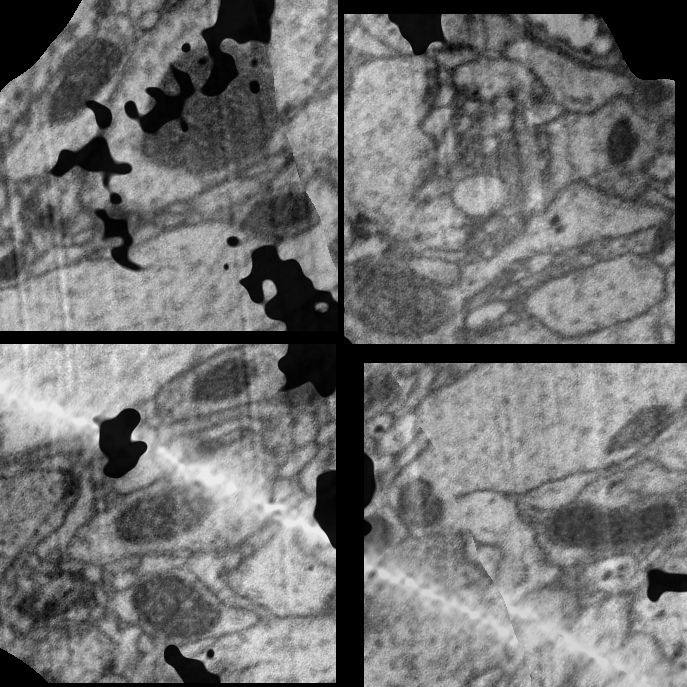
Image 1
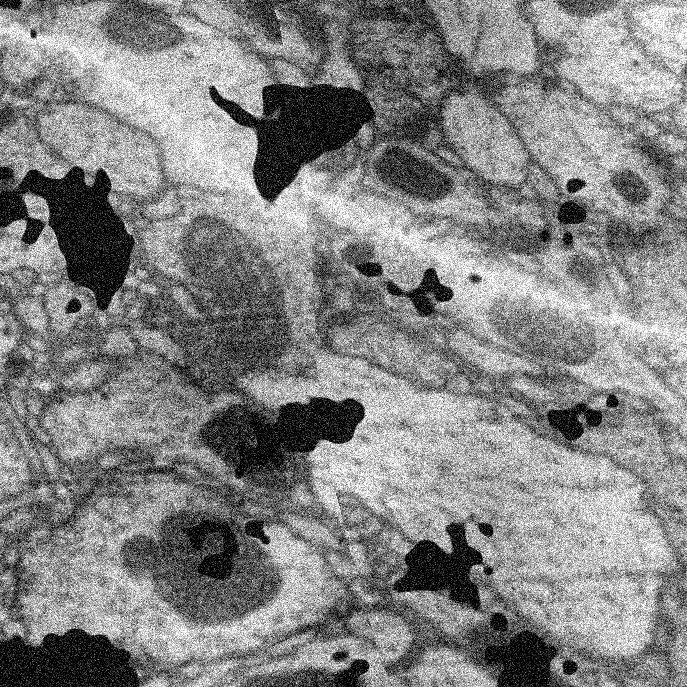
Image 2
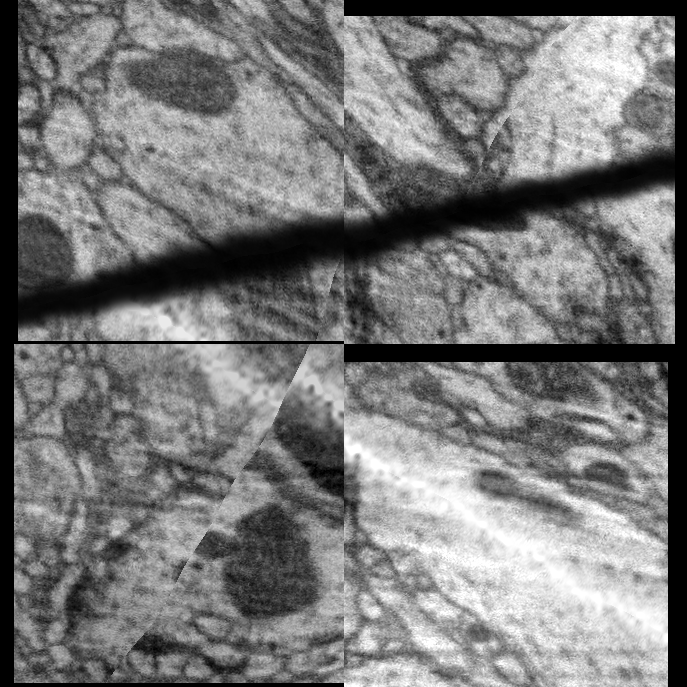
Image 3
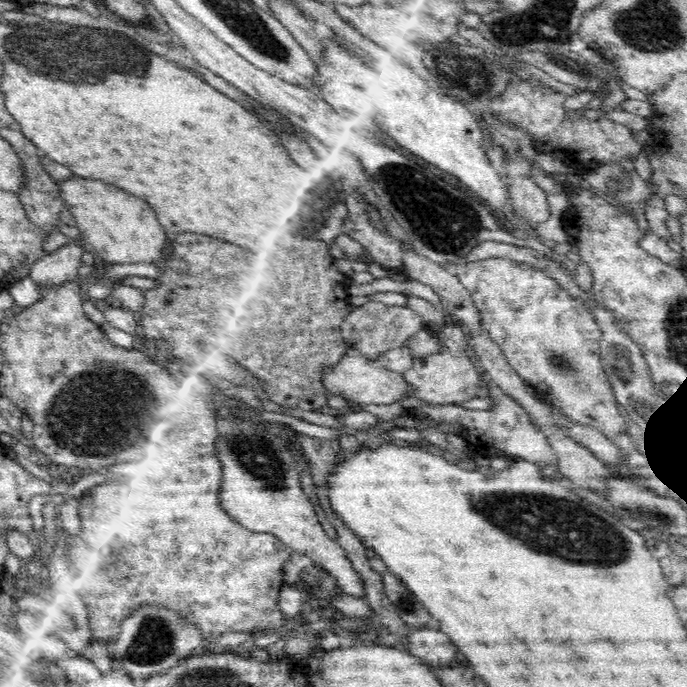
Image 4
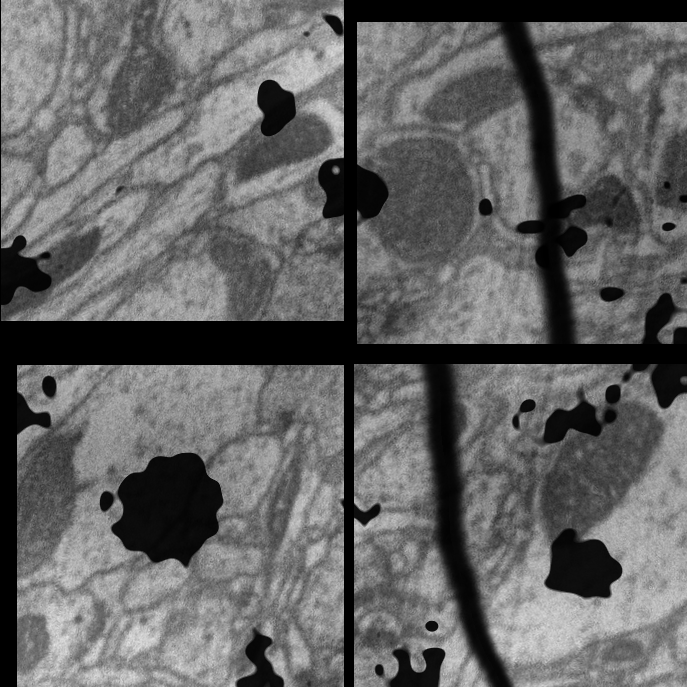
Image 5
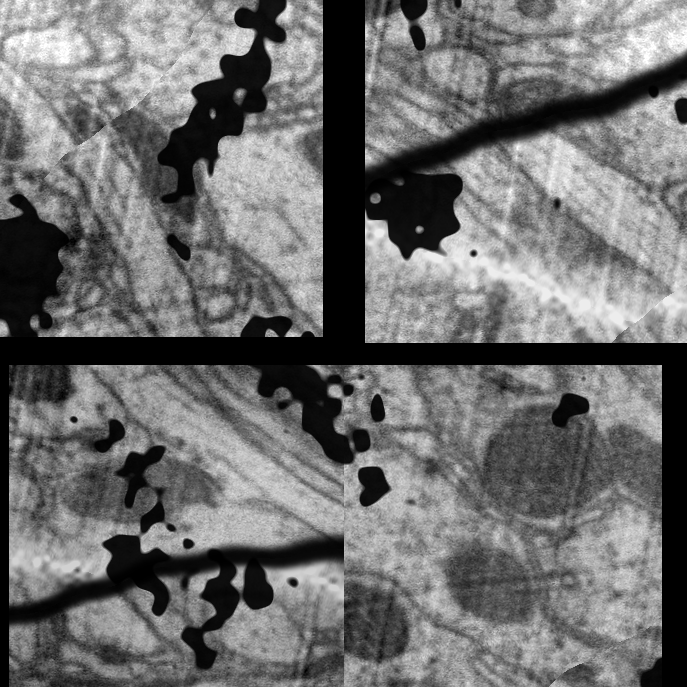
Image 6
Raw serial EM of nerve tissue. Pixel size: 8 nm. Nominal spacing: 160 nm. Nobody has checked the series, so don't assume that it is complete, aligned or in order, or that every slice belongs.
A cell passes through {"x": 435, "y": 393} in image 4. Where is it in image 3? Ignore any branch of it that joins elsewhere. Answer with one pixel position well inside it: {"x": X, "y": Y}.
{"x": 497, "y": 330}

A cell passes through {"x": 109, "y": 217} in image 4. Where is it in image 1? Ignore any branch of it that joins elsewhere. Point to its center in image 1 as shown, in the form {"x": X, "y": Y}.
{"x": 616, "y": 290}

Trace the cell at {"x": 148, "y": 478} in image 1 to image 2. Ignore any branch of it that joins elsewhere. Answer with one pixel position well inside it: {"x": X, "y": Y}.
{"x": 478, "y": 353}

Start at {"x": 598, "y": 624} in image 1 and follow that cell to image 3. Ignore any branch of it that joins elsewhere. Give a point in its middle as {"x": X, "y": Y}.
{"x": 410, "y": 41}

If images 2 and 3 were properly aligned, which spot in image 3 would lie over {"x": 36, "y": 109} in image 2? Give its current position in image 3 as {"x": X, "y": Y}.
{"x": 81, "y": 161}

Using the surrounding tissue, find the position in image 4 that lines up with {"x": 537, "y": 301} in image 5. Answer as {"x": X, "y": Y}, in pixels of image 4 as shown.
{"x": 20, "y": 543}

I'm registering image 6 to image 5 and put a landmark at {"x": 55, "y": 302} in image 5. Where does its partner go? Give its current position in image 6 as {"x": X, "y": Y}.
{"x": 308, "y": 467}

